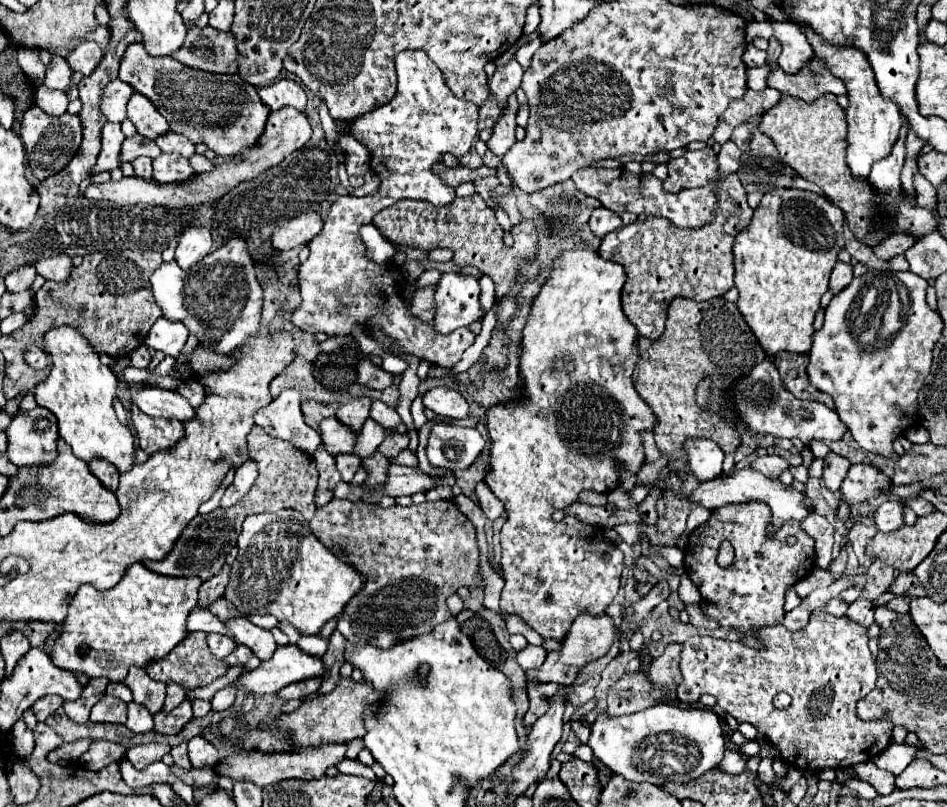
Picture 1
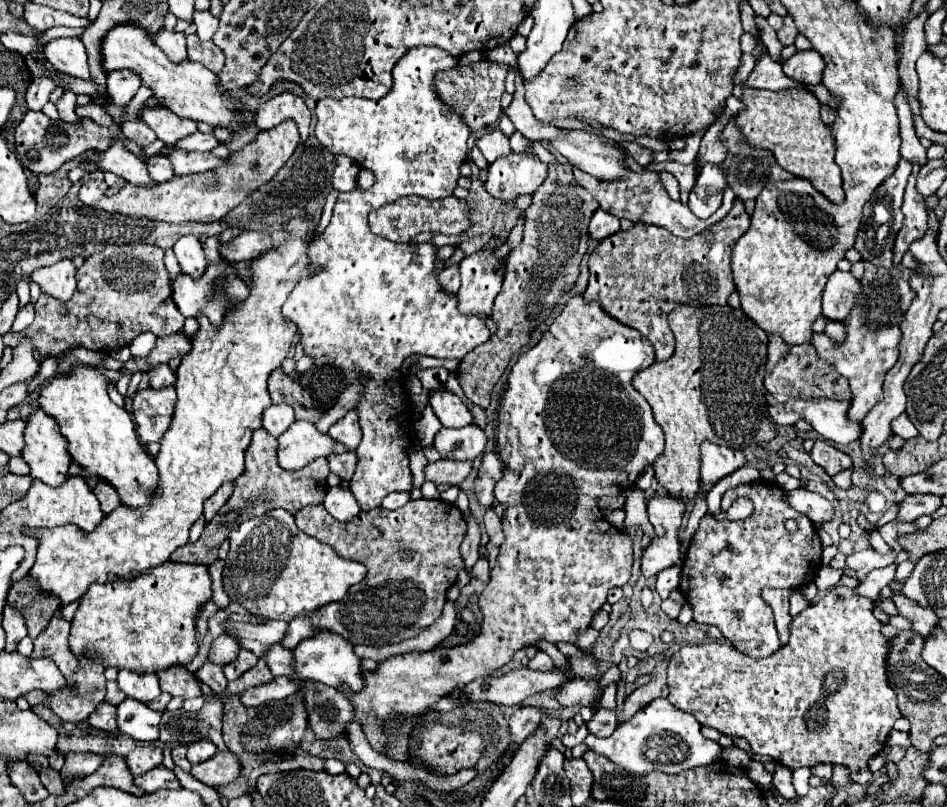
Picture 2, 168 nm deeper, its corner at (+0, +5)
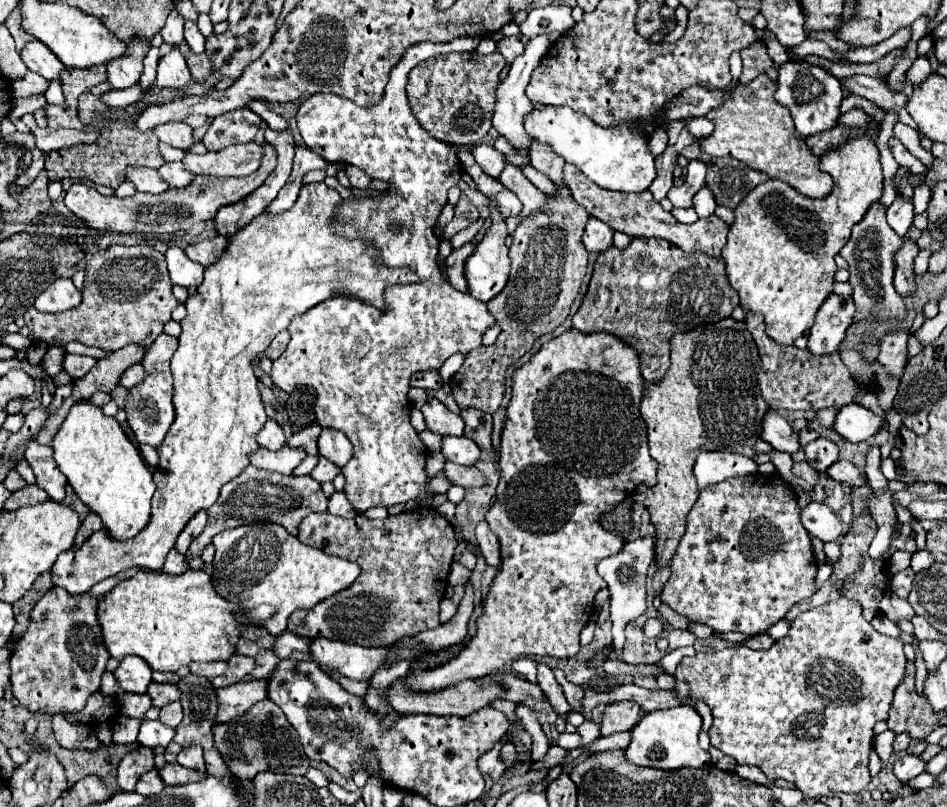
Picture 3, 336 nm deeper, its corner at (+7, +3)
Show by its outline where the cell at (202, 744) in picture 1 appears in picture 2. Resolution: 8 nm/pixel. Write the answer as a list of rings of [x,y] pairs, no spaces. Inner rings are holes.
[[[196,741],[196,743],[190,743],[188,745],[188,755],[186,757],[188,757],[190,763],[204,763],[214,753],[216,753],[214,743],[210,743],[210,741]]]

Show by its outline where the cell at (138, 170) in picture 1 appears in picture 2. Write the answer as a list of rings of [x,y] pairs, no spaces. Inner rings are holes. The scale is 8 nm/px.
[[[150,157],[148,171],[156,183],[164,183],[174,177],[174,169],[172,169],[172,163],[168,157]]]

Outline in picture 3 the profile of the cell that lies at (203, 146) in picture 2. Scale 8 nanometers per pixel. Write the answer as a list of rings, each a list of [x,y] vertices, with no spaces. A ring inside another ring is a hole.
[[[251,109],[227,111],[213,119],[209,125],[203,143],[209,151],[221,151],[233,143],[249,143],[259,131],[261,117]]]

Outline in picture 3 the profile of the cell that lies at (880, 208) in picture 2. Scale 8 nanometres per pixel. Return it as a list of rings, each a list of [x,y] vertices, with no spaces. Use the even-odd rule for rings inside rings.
[[[877,201],[869,207],[869,213],[853,227],[851,239],[841,249],[841,257],[849,263],[849,283],[853,285],[853,301],[857,305],[855,319],[863,319],[867,315],[877,317],[905,317],[905,303],[893,287],[893,253],[903,245],[903,239],[887,225],[887,207]]]

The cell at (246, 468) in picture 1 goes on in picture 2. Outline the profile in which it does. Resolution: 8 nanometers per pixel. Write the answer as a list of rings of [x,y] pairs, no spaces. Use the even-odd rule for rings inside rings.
[[[224,483],[224,485],[204,503],[204,519],[206,519],[206,523],[210,523],[210,519],[218,513],[218,509],[228,501],[230,495],[232,495],[232,483]]]

